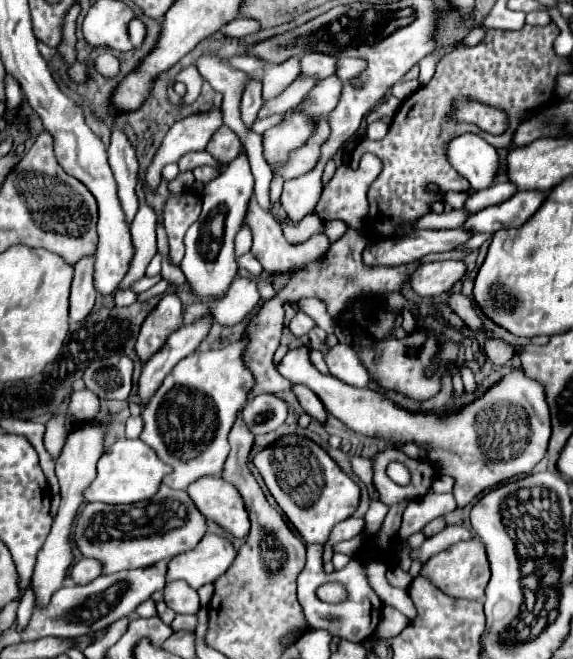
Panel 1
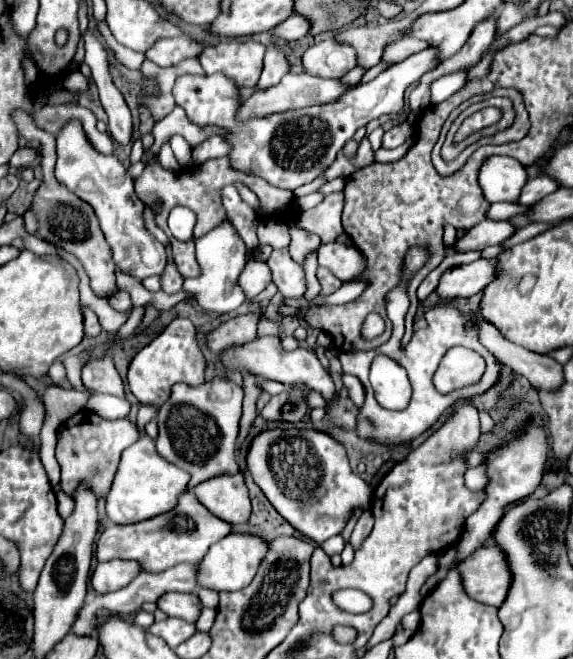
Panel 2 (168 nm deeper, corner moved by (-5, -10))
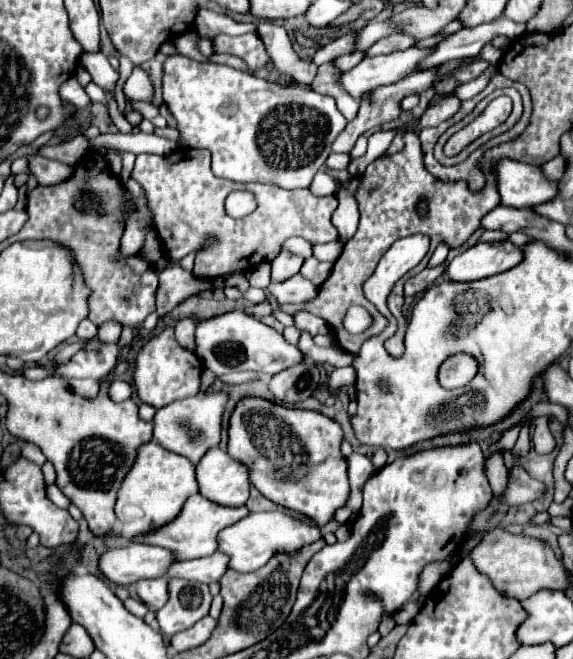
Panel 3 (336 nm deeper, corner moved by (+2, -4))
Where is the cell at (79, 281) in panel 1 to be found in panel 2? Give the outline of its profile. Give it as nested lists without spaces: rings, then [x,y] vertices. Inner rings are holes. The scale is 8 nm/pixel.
[[[83,308],[83,316],[85,316],[85,336],[99,336],[101,334],[101,326],[97,320],[97,314],[91,308]]]

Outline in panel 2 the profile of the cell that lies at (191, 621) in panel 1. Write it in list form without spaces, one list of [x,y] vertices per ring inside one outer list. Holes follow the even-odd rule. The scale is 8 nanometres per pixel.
[[[203,608],[203,612],[201,612],[201,616],[199,616],[199,630],[209,630],[211,626],[213,626],[213,622],[215,622],[215,616],[217,616],[217,612],[213,610],[213,608]]]

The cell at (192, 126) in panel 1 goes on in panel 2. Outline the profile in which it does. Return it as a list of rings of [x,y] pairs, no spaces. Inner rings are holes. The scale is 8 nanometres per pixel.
[[[287,74],[279,84],[257,90],[251,98],[245,100],[243,108],[239,110],[239,118],[251,118],[251,116],[267,116],[271,112],[285,112],[291,108],[303,108],[303,106],[313,106],[313,104],[327,104],[331,100],[339,100],[343,92],[349,92],[353,86],[341,84],[341,80],[323,80],[319,76],[311,74]]]

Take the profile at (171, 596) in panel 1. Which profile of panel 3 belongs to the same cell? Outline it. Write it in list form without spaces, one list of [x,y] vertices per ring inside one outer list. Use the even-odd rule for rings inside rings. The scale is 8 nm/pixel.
[[[166,578],[140,580],[138,582],[138,596],[152,610],[160,610],[168,602],[168,580]]]

